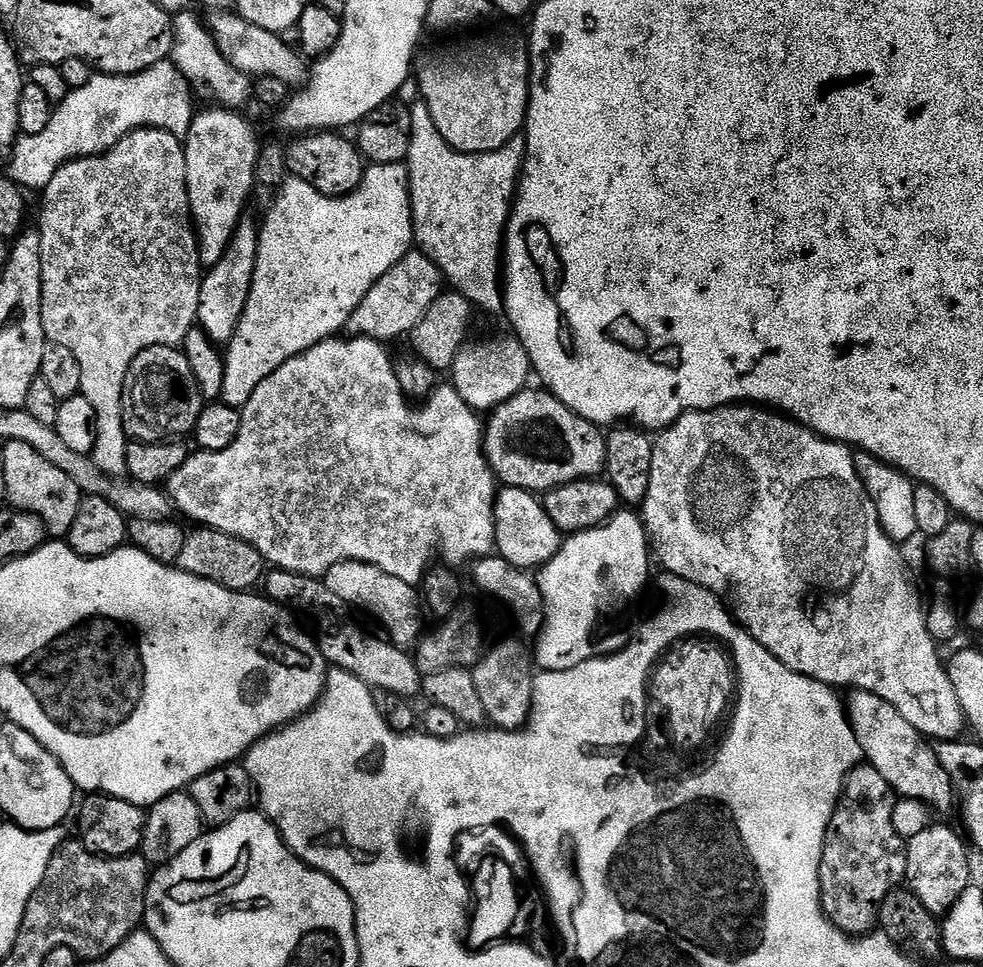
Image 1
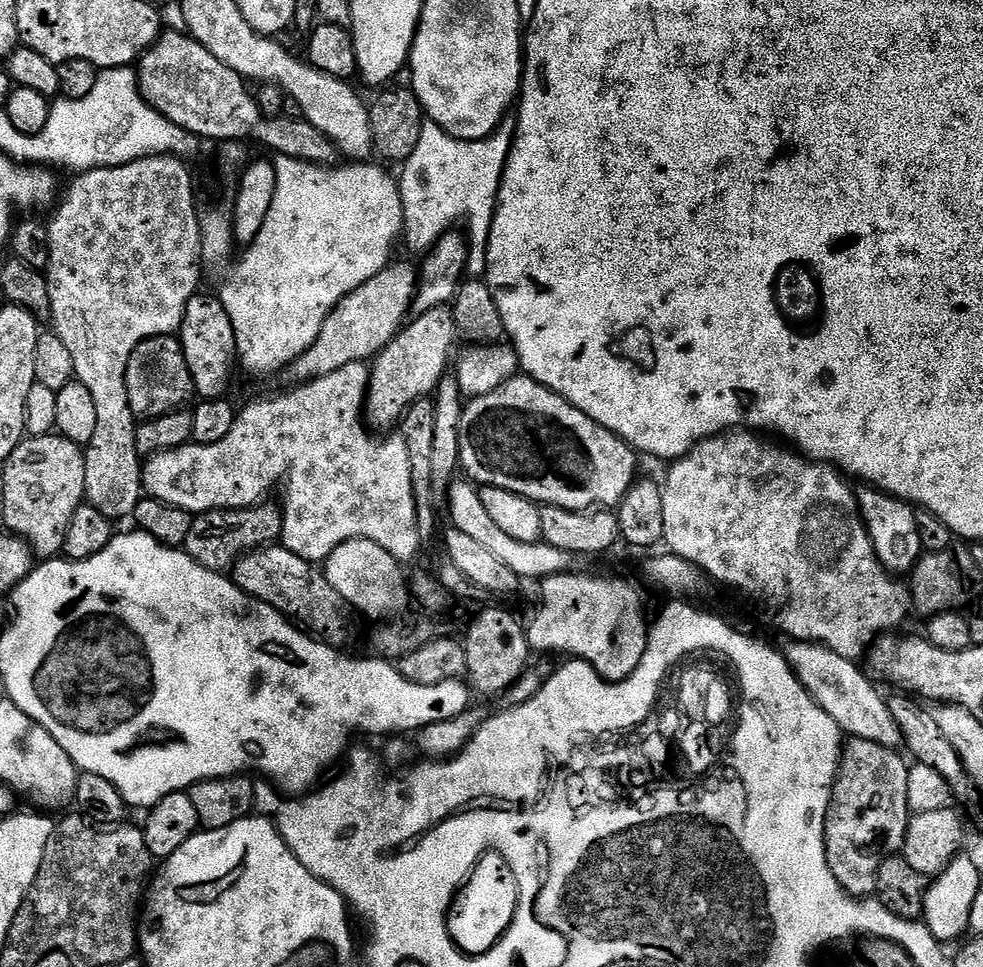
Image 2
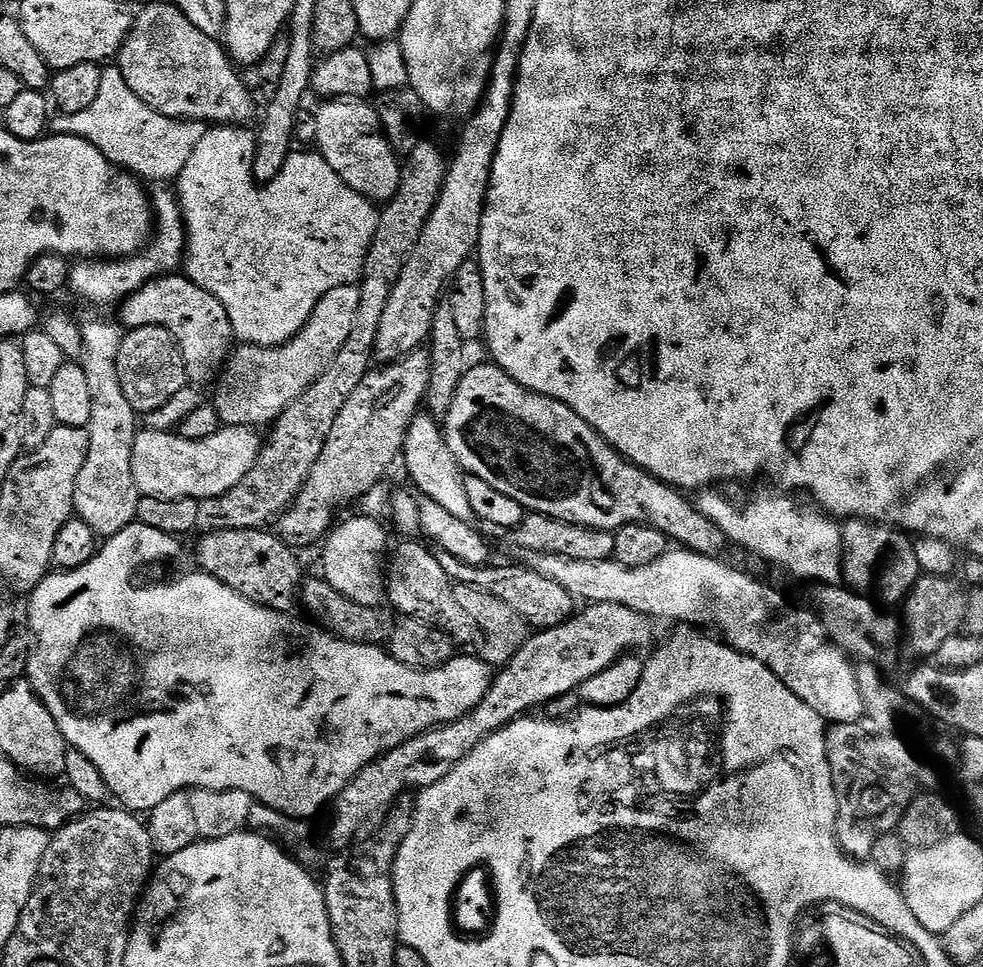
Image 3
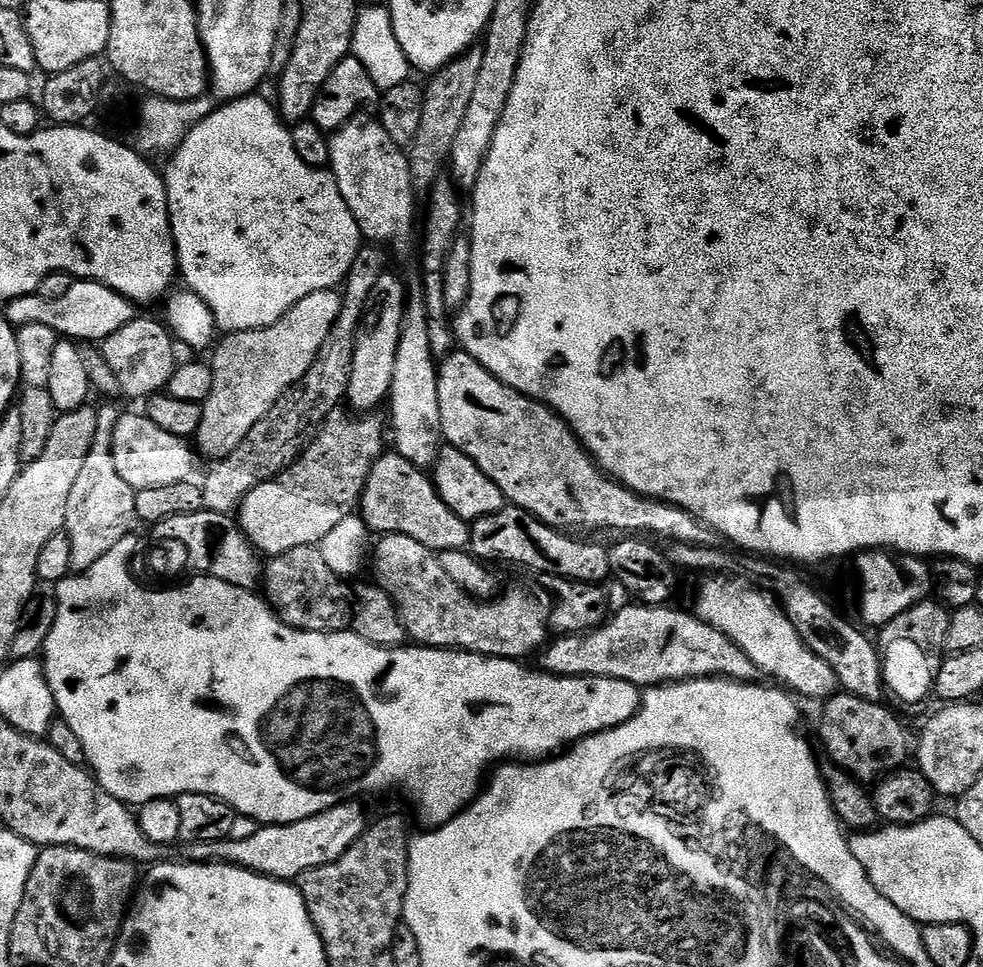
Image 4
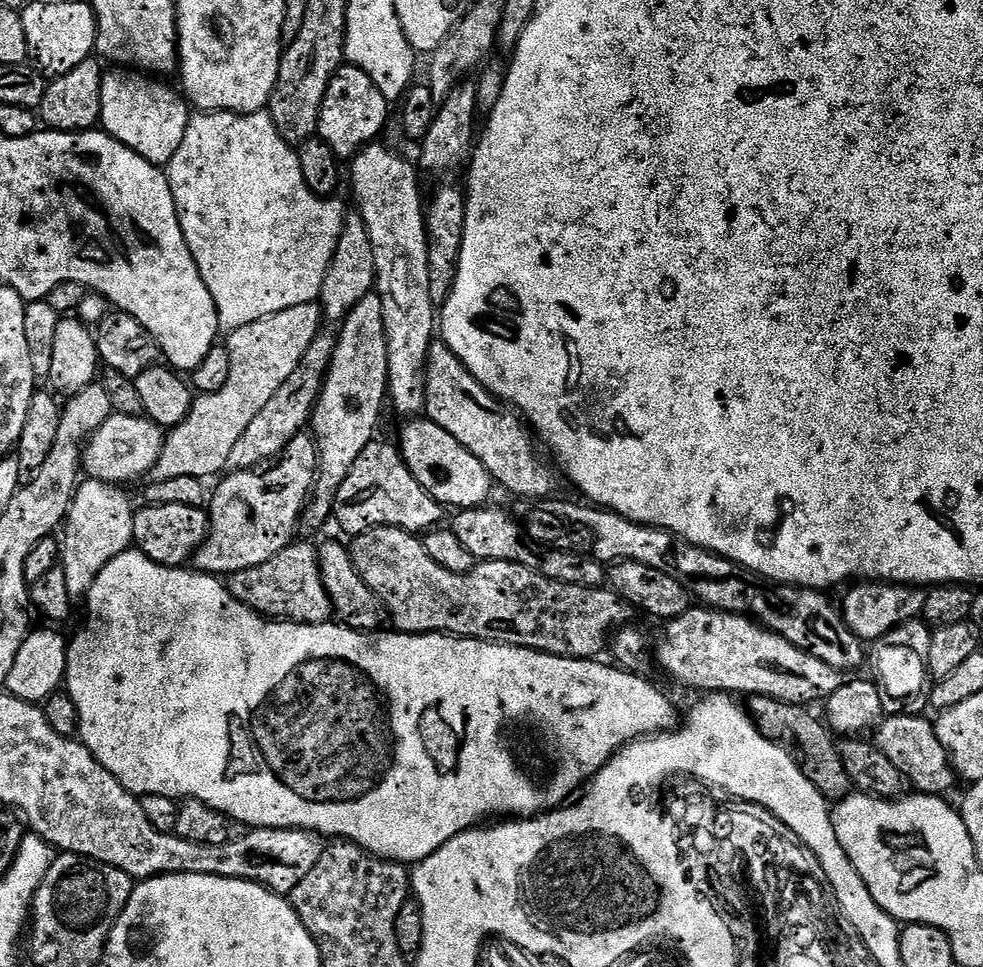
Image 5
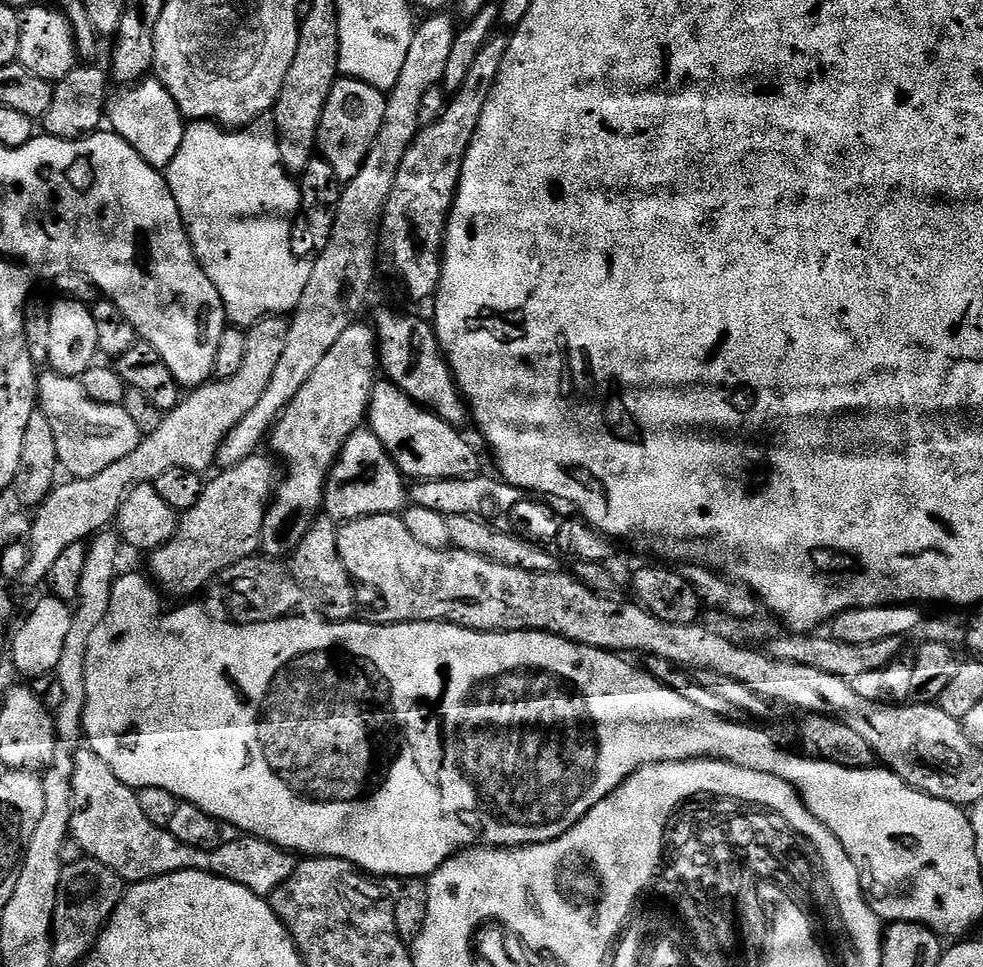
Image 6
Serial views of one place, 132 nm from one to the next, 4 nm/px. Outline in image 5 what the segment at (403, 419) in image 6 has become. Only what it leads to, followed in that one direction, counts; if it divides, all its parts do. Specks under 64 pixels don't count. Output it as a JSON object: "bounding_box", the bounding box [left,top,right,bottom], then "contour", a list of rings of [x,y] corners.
{"bounding_box":[398,418,494,510],"contour":[[[412,418],[400,432],[398,447],[400,455],[404,457],[406,466],[414,478],[428,491],[441,506],[452,510],[478,508],[489,503],[488,495],[494,489],[492,475],[454,438],[454,434],[446,434],[442,426],[427,418]]]}

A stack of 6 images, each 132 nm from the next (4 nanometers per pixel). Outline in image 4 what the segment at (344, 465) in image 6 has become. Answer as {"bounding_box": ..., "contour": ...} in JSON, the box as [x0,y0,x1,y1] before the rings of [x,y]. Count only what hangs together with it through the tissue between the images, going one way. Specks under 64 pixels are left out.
{"bounding_box":[362,450,470,554],"contour":[[[395,450],[385,451],[370,470],[362,497],[362,519],[373,533],[406,534],[437,554],[459,552],[470,544],[469,521],[456,516],[454,510],[442,502],[436,493],[435,483],[425,469],[414,467]]]}

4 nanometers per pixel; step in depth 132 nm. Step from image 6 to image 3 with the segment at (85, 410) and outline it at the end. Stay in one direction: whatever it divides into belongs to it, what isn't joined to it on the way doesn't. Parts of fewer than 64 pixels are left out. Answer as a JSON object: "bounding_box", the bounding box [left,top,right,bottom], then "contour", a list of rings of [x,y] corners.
{"bounding_box":[132,426,262,500],"contour":[[[246,426],[221,427],[210,438],[187,440],[176,432],[137,431],[132,455],[134,482],[141,496],[213,500],[246,478],[262,447],[261,433]]]}

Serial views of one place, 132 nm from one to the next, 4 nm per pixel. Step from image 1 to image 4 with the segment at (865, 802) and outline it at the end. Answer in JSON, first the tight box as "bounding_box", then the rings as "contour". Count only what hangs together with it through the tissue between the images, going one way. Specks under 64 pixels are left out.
{"bounding_box":[820,691,910,782],"contour":[[[841,691],[829,696],[821,707],[824,709],[820,712],[820,740],[828,751],[827,759],[861,782],[879,781],[910,760],[908,732],[903,722],[882,705]]]}

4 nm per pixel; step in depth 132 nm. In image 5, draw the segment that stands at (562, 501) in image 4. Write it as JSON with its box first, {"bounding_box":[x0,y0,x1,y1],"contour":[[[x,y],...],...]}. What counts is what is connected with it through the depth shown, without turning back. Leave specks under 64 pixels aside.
{"bounding_box":[424,342,556,502],"contour":[[[434,342],[428,347],[428,363],[424,381],[424,412],[427,419],[433,420],[446,434],[454,434],[482,466],[486,466],[493,481],[516,496],[539,502],[551,497],[556,488],[556,476],[540,461],[536,453],[537,441],[527,423],[504,401],[492,396],[466,370],[462,361],[443,342]]]}

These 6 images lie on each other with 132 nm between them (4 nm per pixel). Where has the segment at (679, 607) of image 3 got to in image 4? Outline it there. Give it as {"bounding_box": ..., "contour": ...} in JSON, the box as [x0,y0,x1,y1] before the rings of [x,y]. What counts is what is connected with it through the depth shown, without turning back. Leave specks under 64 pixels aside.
{"bounding_box":[695,574,837,702],"contour":[[[712,574],[701,580],[704,581],[696,592],[695,615],[714,626],[714,630],[722,630],[722,634],[733,640],[761,673],[766,672],[781,680],[776,682],[797,697],[809,696],[817,702],[827,700],[837,691],[834,670],[830,670],[830,666],[826,666],[826,662],[822,662],[822,658],[815,656],[810,646],[802,642],[798,630],[794,630],[794,622],[790,622],[779,600],[743,578]]]}

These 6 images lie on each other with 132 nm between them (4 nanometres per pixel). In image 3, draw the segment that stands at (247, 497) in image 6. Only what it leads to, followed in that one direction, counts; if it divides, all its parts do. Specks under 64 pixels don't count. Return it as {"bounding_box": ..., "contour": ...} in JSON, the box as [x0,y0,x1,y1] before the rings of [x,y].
{"bounding_box":[278,350,430,550],"contour":[[[417,350],[411,352],[409,356],[404,357],[402,360],[388,362],[383,366],[373,367],[372,371],[366,374],[366,378],[362,378],[362,383],[354,389],[354,394],[350,394],[350,398],[346,398],[346,406],[342,406],[342,410],[338,410],[338,418],[334,418],[334,430],[330,430],[330,438],[326,438],[326,446],[322,446],[322,454],[318,454],[318,462],[314,462],[314,470],[309,474],[308,481],[304,483],[303,490],[297,494],[296,501],[280,515],[278,534],[287,544],[291,544],[293,549],[301,550],[300,548],[308,548],[311,544],[316,543],[316,545],[319,545],[321,541],[327,537],[328,533],[332,531],[334,521],[337,519],[336,511],[338,511],[339,508],[346,507],[347,504],[354,503],[355,500],[363,501],[368,493],[383,481],[380,479],[391,470],[392,463],[394,463],[395,460],[397,463],[398,457],[404,450],[406,430],[410,426],[412,419],[421,411],[422,405],[424,404],[424,395],[426,394],[428,383],[430,382],[430,370],[430,358],[428,357],[427,351]]]}

